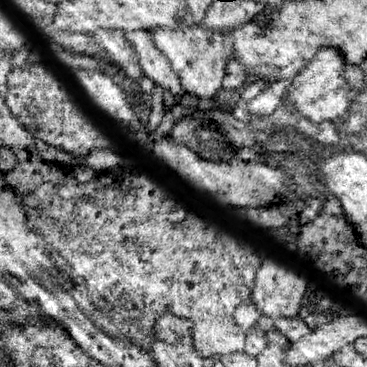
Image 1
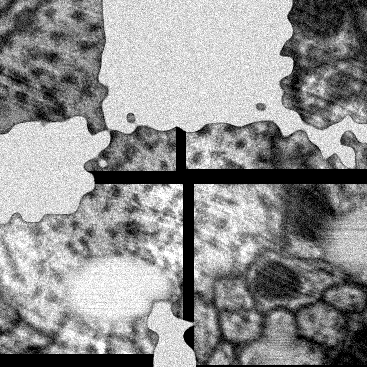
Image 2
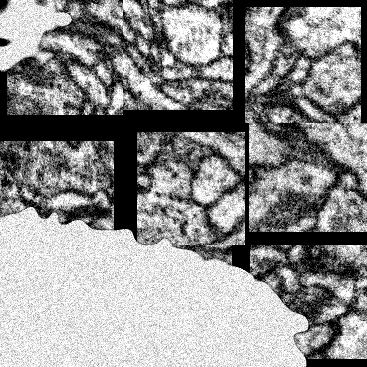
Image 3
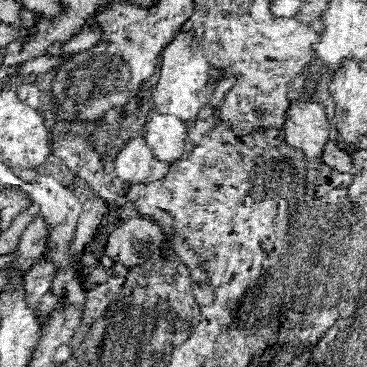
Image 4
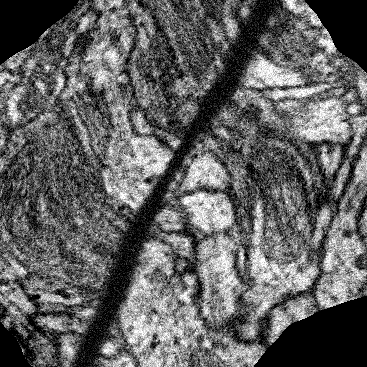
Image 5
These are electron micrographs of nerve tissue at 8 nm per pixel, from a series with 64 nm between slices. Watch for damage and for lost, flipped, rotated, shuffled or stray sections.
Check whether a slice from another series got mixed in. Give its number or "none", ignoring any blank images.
2

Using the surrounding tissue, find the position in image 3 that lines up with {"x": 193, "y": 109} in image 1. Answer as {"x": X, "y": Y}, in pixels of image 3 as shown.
{"x": 195, "y": 77}

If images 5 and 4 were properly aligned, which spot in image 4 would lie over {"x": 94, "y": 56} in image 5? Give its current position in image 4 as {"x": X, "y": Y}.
{"x": 215, "y": 357}

